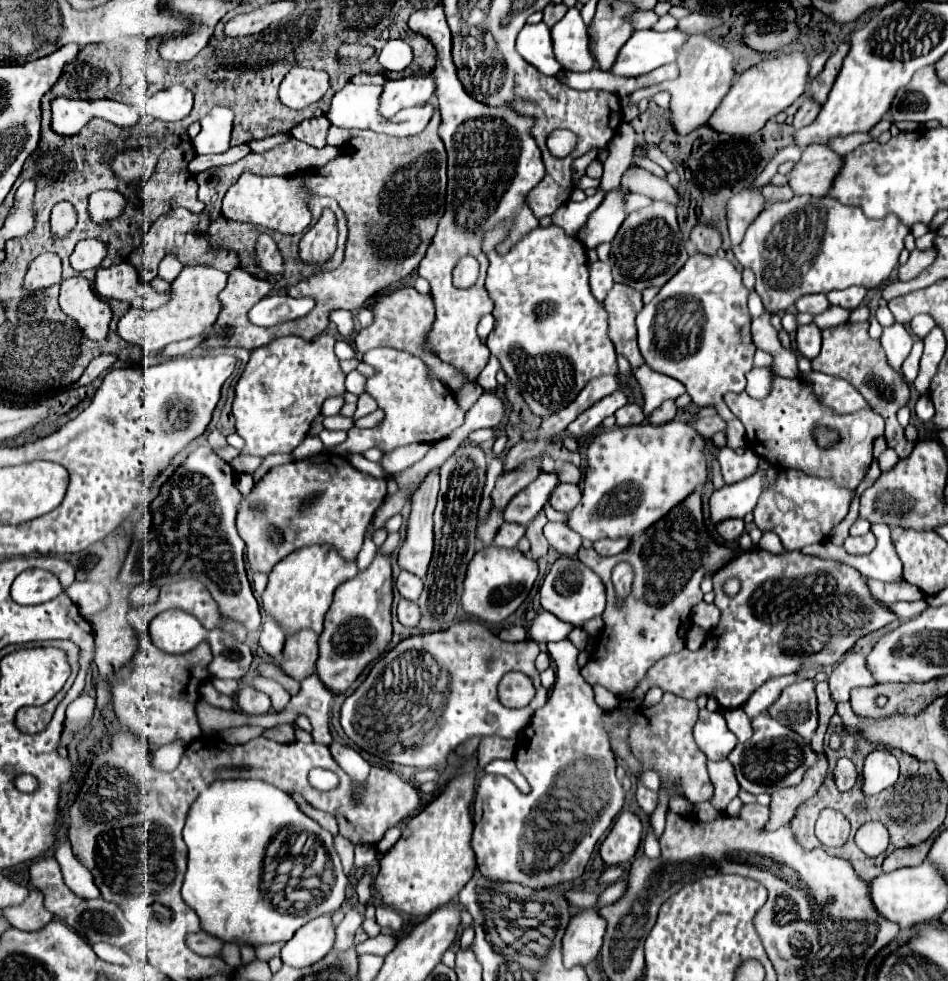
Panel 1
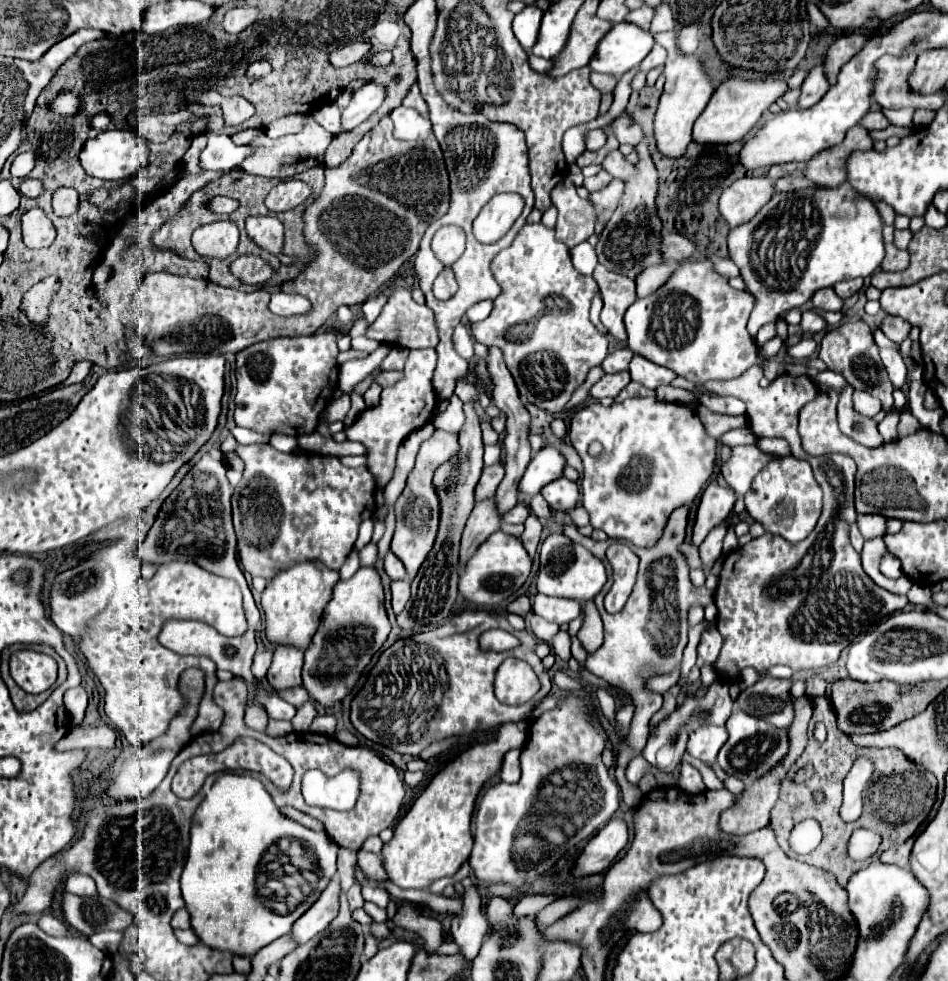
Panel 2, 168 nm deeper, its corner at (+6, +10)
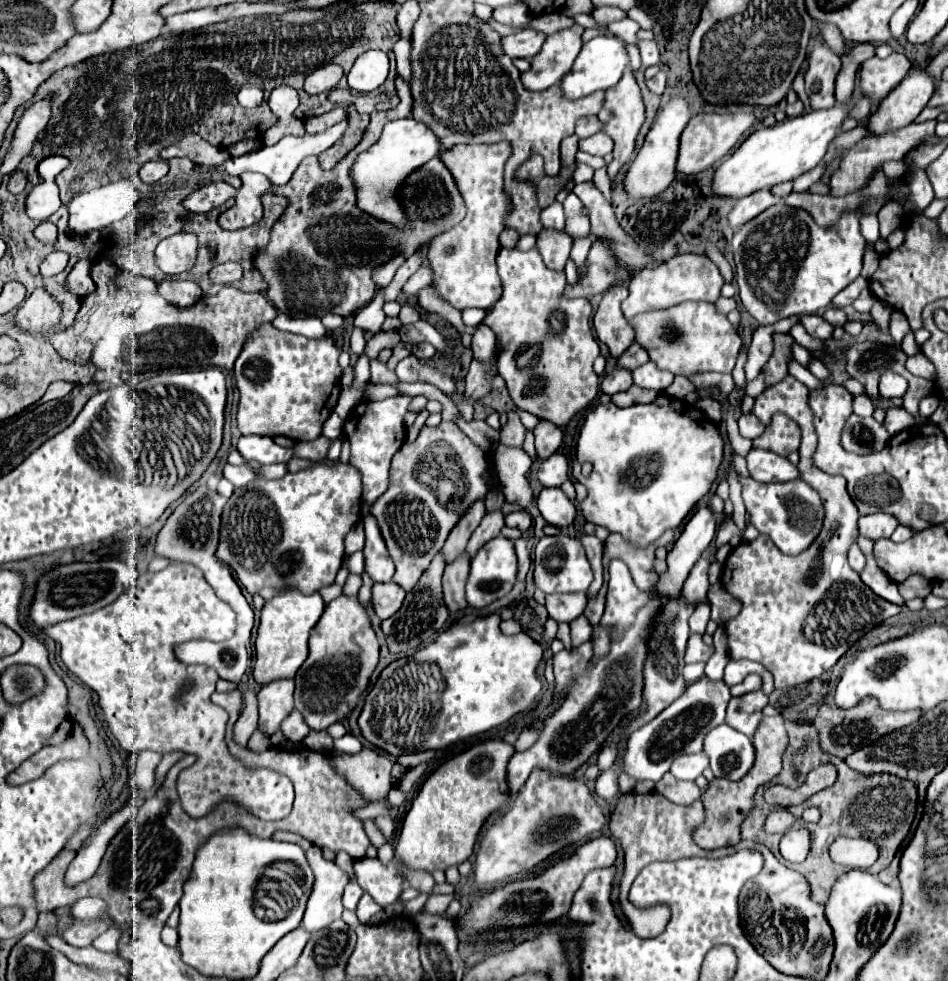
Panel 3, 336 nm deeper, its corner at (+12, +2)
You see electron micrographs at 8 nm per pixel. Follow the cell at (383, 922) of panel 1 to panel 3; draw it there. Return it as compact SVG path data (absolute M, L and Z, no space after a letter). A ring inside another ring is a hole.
M364 893L362 899L360 899L360 903L358 903L358 909L356 909L356 915L358 915L360 923L366 923L366 921L368 921L372 915L376 915L378 911L382 911L382 907L380 907L368 893Z

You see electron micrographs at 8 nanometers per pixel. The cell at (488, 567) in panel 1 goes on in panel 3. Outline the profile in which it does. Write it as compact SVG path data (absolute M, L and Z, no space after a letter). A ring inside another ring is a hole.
M502 535L492 539L492 541L488 541L472 557L470 577L468 577L468 583L466 583L466 601L468 601L468 605L472 605L476 609L482 609L482 607L488 607L494 601L506 597L512 591L514 583L518 581L516 575L518 575L518 563L516 563L514 543L510 539L506 539L506 537L502 537Z

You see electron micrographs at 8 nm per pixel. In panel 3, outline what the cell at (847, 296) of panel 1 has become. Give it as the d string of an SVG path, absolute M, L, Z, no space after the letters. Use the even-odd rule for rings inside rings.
M858 277L856 281L852 281L852 285L848 285L846 289L842 289L834 299L832 299L832 305L834 307L848 307L852 305L852 301L860 295L860 291L868 287L868 281L864 277Z

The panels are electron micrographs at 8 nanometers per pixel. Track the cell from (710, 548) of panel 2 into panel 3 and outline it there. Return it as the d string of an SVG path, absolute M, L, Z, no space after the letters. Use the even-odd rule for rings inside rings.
M700 557L696 561L696 565L692 567L688 579L684 581L684 591L682 593L690 603L706 597L706 591L708 591L708 567L710 567L710 561Z

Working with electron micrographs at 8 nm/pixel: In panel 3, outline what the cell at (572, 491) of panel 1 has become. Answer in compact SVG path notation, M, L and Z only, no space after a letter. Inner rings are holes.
M542 489L542 493L536 499L538 509L542 517L556 527L566 527L574 521L576 517L576 507L574 503L564 495L562 489Z

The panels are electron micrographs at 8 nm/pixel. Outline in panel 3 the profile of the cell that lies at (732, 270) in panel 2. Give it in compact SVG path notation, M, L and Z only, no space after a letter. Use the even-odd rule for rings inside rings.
M694 253L678 255L678 257L664 261L662 265L640 269L628 283L630 295L622 303L622 311L630 319L636 313L666 309L666 307L678 305L682 301L710 301L710 303L714 303L720 297L722 285L724 285L724 279L722 279L718 267L706 255L694 255Z

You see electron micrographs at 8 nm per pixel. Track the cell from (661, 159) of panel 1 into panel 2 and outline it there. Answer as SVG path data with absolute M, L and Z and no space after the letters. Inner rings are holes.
M618 117L610 123L610 131L614 133L614 137L620 141L620 143L630 143L630 145L638 145L638 141L642 141L644 133L642 129L632 123L630 119L626 117Z

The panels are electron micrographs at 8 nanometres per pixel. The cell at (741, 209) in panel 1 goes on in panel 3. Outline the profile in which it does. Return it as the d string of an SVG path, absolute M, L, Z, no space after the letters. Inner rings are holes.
M762 189L762 191L756 191L756 193L750 193L748 197L742 197L738 199L738 203L730 209L728 213L728 221L732 225L734 231L738 231L744 223L748 223L750 219L754 219L756 215L760 215L762 211L766 211L768 207L780 203L782 199L772 195L768 189Z

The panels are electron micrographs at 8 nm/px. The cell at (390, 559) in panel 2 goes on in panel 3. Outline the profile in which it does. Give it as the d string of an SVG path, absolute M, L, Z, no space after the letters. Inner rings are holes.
M372 515L364 517L364 531L366 531L366 571L374 581L392 581L394 575L394 563L386 551L386 543L380 535L380 529L376 525L376 519Z

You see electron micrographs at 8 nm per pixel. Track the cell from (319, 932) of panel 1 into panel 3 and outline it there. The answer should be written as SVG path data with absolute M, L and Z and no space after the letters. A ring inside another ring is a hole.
M310 847L306 851L308 863L316 875L316 883L312 895L308 899L308 907L302 919L302 927L312 931L324 929L328 923L338 919L344 911L342 907L342 891L348 883L348 875L336 867L334 861L326 861L322 857L320 847Z

